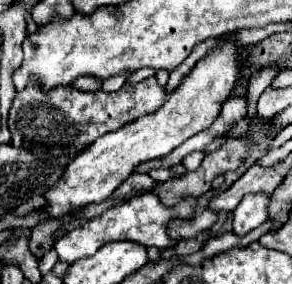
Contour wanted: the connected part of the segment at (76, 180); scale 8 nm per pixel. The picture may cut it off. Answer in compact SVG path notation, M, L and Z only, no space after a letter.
M224 40L220 46L216 46L214 52L210 52L190 70L190 74L168 96L162 108L158 108L154 114L144 116L142 120L110 132L108 136L100 136L96 144L84 148L72 160L72 164L68 164L60 184L56 184L52 192L44 194L48 200L48 218L54 214L64 216L64 212L72 212L72 208L82 208L82 204L92 204L108 198L140 162L166 156L190 136L206 130L218 116L222 102L228 98L228 92L232 92L236 84L236 52L238 46Z

